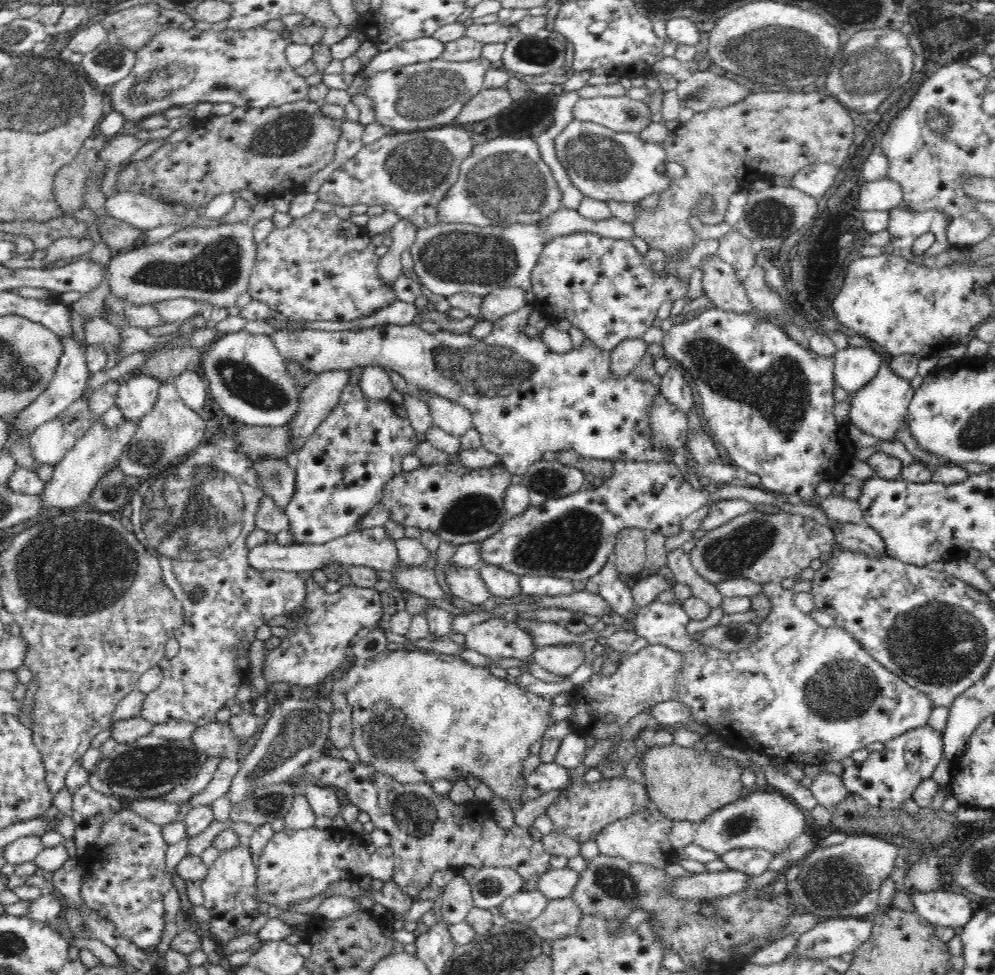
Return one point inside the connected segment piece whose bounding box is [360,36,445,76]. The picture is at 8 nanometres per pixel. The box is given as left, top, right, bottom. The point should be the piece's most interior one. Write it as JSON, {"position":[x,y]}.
{"position":[424,49]}

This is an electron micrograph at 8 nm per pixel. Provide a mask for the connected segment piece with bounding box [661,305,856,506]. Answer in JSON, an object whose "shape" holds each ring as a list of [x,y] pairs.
{"shape":[[[709,305],[708,310],[692,318],[692,320],[674,324],[669,331],[664,332],[661,345],[664,347],[666,357],[670,356],[670,358],[674,358],[692,375],[696,383],[696,390],[698,390],[698,394],[702,400],[702,412],[710,428],[709,434],[726,448],[731,463],[739,468],[742,474],[758,474],[764,488],[767,487],[773,493],[799,494],[805,499],[804,504],[813,506],[809,503],[809,500],[817,497],[815,490],[818,484],[822,480],[835,482],[839,476],[847,472],[850,462],[855,458],[853,452],[856,447],[850,443],[850,439],[847,436],[842,434],[842,430],[840,430],[840,426],[836,423],[832,414],[835,402],[834,395],[832,395],[835,383],[835,356],[820,356],[812,350],[806,351],[804,347],[789,337],[786,331],[770,323],[770,321],[763,321],[750,313],[737,314],[718,309],[711,305]]]}

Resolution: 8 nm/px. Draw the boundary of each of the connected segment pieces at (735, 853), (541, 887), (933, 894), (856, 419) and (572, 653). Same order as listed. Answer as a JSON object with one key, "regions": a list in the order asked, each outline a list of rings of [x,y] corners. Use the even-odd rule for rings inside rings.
{"regions":[[[[744,848],[730,850],[722,855],[720,860],[726,862],[730,870],[748,873],[751,876],[760,876],[768,870],[770,861],[775,858],[772,853],[758,848]]],[[[572,868],[550,869],[538,880],[538,891],[548,900],[558,900],[572,896],[576,884],[580,880],[580,872]]],[[[952,890],[910,892],[917,913],[938,927],[964,926],[974,914],[970,900]]],[[[890,364],[881,365],[876,378],[872,378],[860,390],[848,394],[849,421],[869,436],[876,436],[879,440],[893,440],[898,430],[908,424],[908,407],[915,393],[910,383],[894,374]]],[[[546,645],[533,652],[533,660],[552,674],[570,676],[586,660],[583,647],[578,645]]]]}

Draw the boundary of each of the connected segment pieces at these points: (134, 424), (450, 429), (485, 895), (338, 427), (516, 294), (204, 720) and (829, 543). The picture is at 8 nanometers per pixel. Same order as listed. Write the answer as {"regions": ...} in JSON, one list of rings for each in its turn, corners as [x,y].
{"regions":[[[[124,418],[122,422],[115,425],[109,425],[103,419],[94,421],[92,426],[76,442],[74,448],[69,450],[58,464],[54,465],[53,476],[45,483],[44,492],[40,494],[43,510],[51,508],[61,510],[80,508],[82,510],[90,498],[92,490],[96,488],[98,480],[119,462],[125,446],[134,438],[138,426],[140,426],[140,419],[131,421]]],[[[409,387],[411,395],[422,400],[429,407],[433,424],[446,432],[460,437],[473,426],[471,412],[461,404],[452,402],[443,396]]],[[[484,867],[469,883],[475,906],[489,909],[522,891],[523,878],[513,868]]],[[[346,385],[334,410],[314,430],[314,434],[306,438],[295,457],[295,493],[285,510],[294,542],[318,545],[352,534],[364,516],[381,502],[384,486],[403,472],[401,462],[404,456],[416,452],[421,442],[416,433],[408,417],[396,414],[389,399],[370,399],[364,395],[360,385]]],[[[494,288],[491,294],[483,298],[481,315],[486,321],[496,322],[528,307],[526,292],[522,288]]],[[[200,444],[192,453],[188,453],[186,457],[180,460],[179,465],[171,466],[170,469],[163,470],[158,476],[153,476],[150,480],[140,480],[135,490],[130,494],[130,503],[132,504],[131,523],[133,524],[133,533],[137,539],[143,543],[152,555],[159,559],[162,567],[164,582],[169,589],[172,589],[178,601],[182,603],[184,624],[174,634],[179,642],[179,651],[169,660],[169,665],[163,670],[163,681],[161,685],[146,694],[141,710],[141,716],[148,720],[153,726],[163,724],[171,720],[192,722],[197,727],[207,726],[208,724],[217,722],[216,713],[225,706],[230,698],[236,696],[236,692],[240,690],[246,679],[250,675],[250,658],[248,650],[252,646],[252,642],[256,640],[256,630],[260,626],[264,626],[272,618],[276,616],[284,616],[290,614],[294,608],[298,608],[300,604],[304,604],[306,600],[306,576],[304,572],[284,572],[284,570],[256,570],[249,563],[247,554],[249,548],[246,547],[246,538],[250,536],[252,530],[256,530],[256,516],[258,515],[260,498],[264,496],[264,489],[258,483],[258,473],[252,465],[252,461],[242,452],[236,452],[231,447],[222,444]]],[[[750,512],[742,517],[726,522],[697,540],[695,547],[689,552],[690,562],[696,572],[711,583],[739,578],[749,578],[754,582],[781,583],[784,578],[794,578],[800,575],[804,568],[810,566],[812,560],[819,558],[822,552],[828,552],[836,544],[834,531],[830,527],[818,524],[814,519],[796,514],[779,512],[778,514],[764,514],[764,512]]]]}

